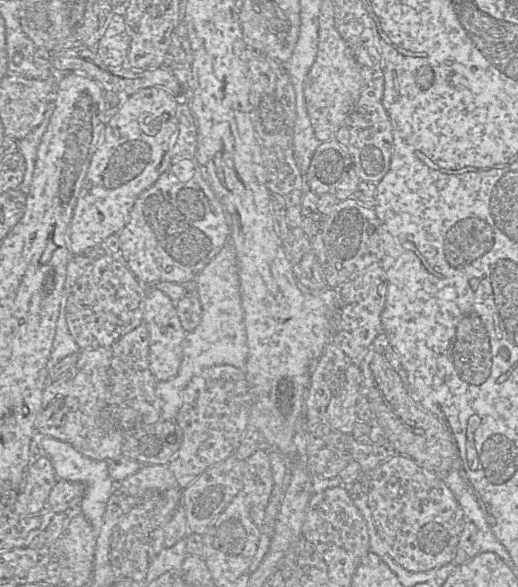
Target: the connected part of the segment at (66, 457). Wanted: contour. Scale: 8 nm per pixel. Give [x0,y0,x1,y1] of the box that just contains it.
[30,433,118,538]

